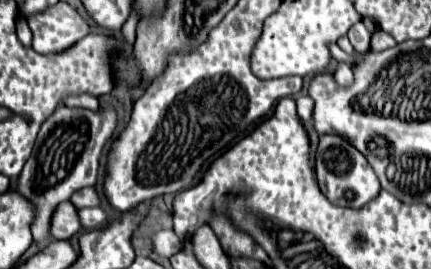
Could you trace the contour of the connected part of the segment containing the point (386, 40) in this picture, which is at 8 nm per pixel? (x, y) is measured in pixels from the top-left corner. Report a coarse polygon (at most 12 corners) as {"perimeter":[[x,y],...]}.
{"perimeter":[[383,30],[373,33],[370,47],[382,51],[396,45]]}

